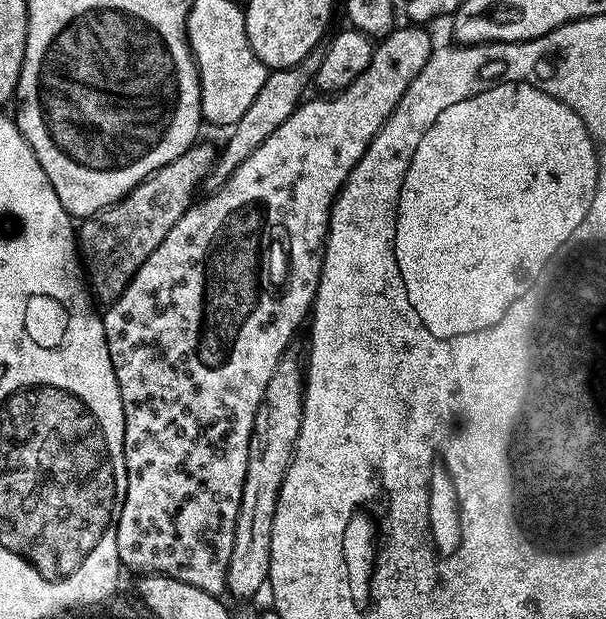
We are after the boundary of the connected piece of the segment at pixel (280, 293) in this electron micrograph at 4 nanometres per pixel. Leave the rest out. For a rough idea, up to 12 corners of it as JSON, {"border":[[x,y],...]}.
{"border":[[378,40],[102,312],[126,570],[227,591],[331,207],[433,52]]}

